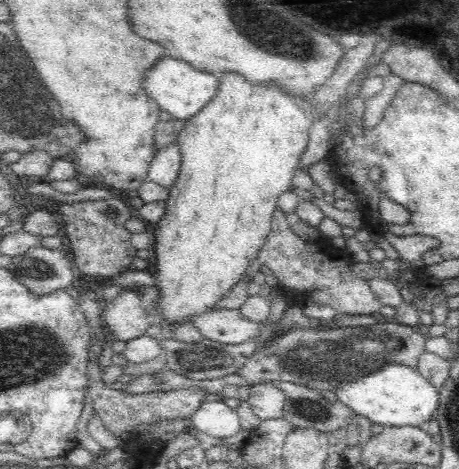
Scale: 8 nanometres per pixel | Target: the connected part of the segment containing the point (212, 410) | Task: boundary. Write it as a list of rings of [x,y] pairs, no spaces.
[[[217,397],[207,398],[190,418],[198,431],[220,440],[236,435],[241,428],[236,409],[226,406]]]

